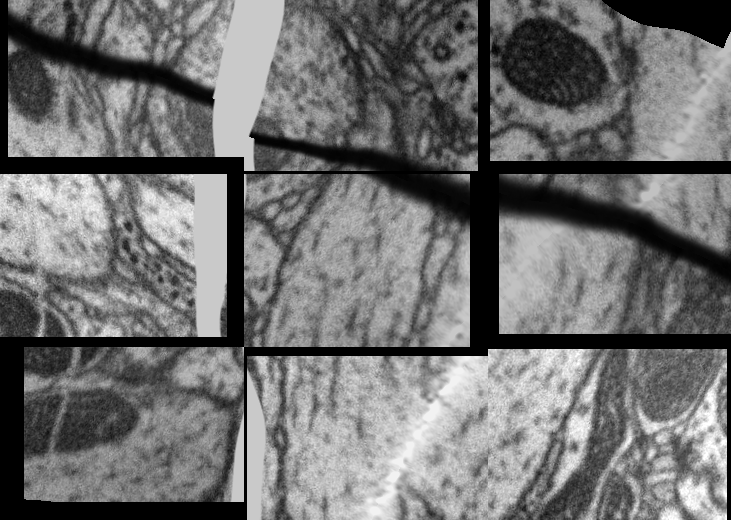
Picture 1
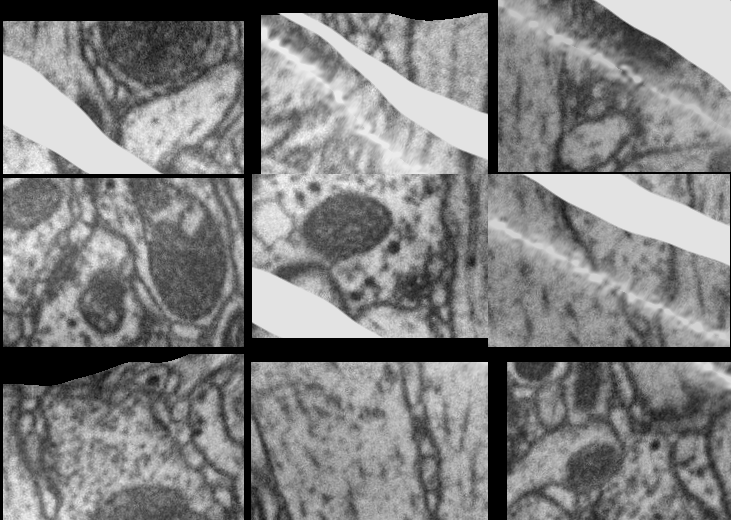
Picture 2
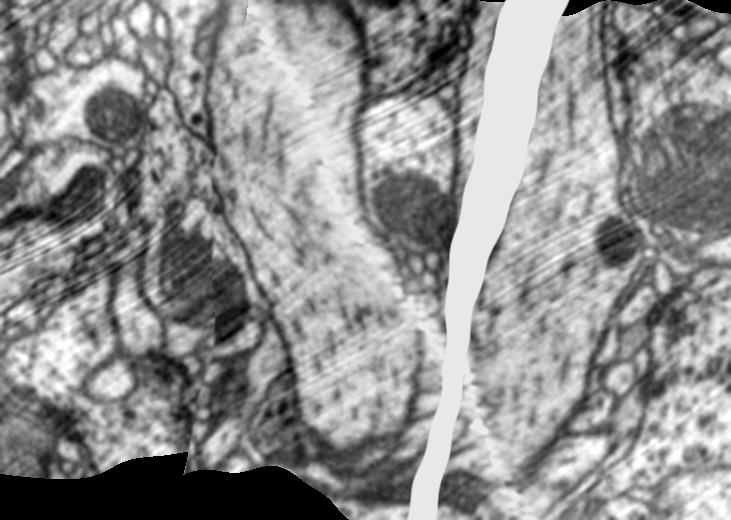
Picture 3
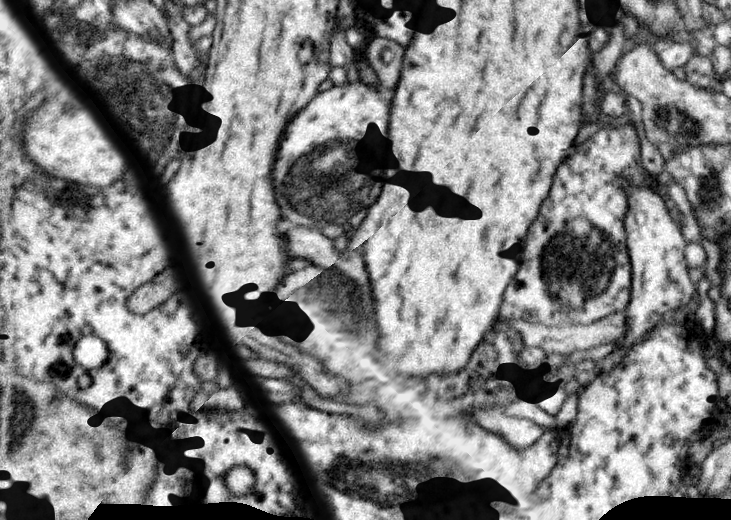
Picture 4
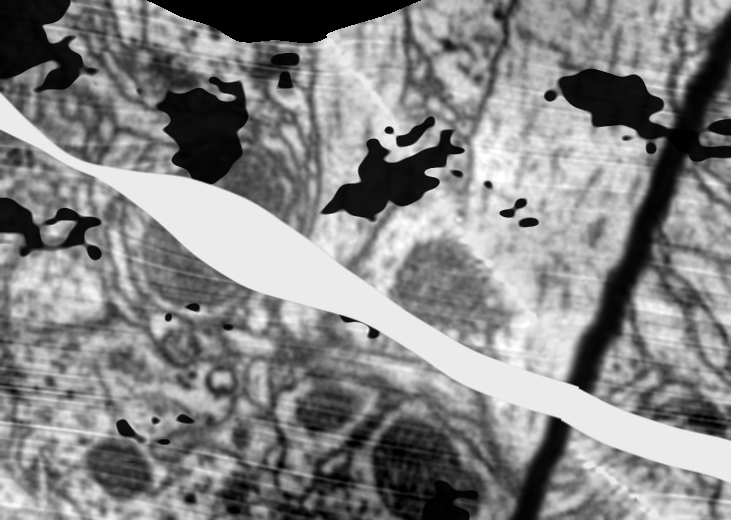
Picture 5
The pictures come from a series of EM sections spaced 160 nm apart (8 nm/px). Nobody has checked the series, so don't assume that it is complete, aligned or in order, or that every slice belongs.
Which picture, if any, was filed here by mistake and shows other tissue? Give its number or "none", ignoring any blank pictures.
none

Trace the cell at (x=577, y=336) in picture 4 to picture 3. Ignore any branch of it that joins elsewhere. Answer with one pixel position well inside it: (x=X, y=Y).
(x=181, y=338)

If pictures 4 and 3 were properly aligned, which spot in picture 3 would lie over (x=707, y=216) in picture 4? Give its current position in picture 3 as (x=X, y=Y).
(x=96, y=208)

